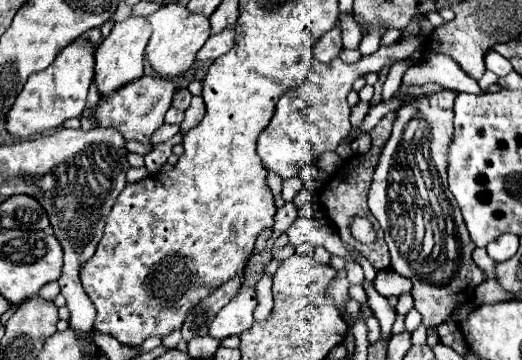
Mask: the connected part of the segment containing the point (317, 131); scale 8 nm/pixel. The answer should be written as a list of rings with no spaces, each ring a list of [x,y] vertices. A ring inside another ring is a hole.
[[[410,34],[404,42],[396,42],[388,48],[380,46],[376,54],[362,56],[356,64],[344,64],[340,58],[332,60],[330,64],[314,60],[306,82],[298,90],[288,90],[284,96],[280,96],[268,128],[258,136],[258,154],[264,168],[280,174],[280,178],[290,178],[298,174],[300,166],[316,162],[318,154],[336,150],[340,140],[350,132],[350,108],[346,104],[346,96],[352,90],[354,80],[366,72],[378,72],[388,62],[408,58],[414,50],[418,50],[418,46],[418,36]]]

